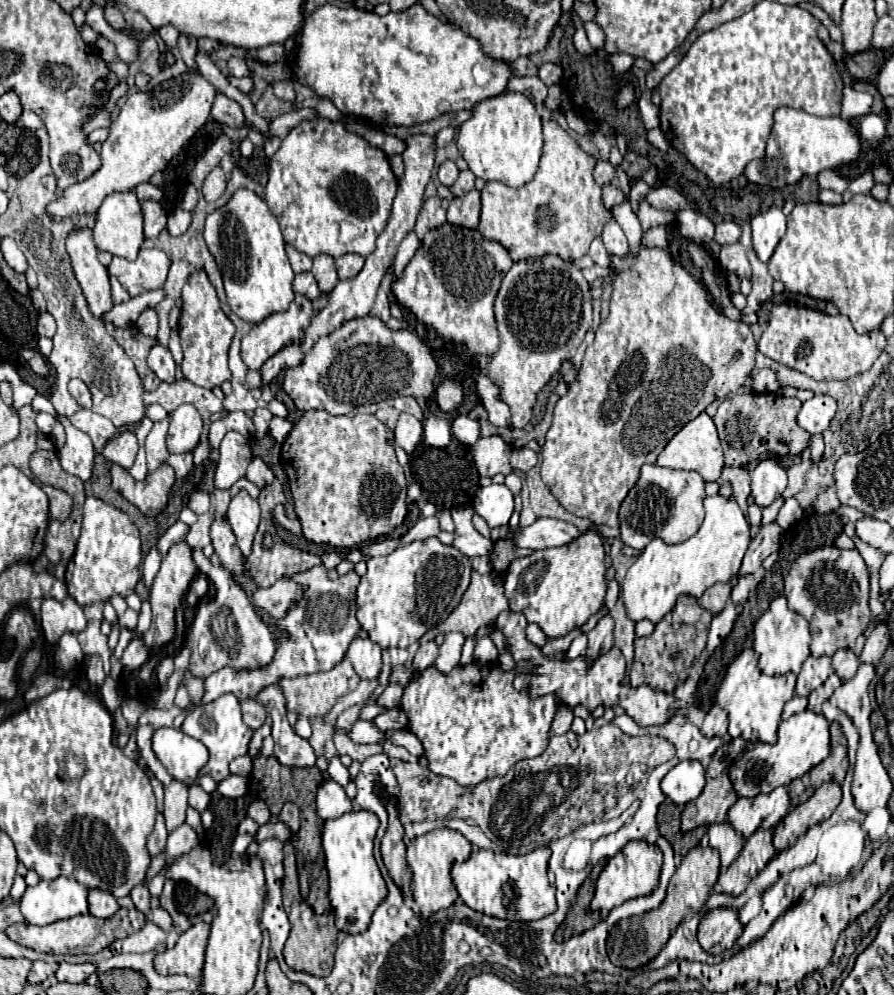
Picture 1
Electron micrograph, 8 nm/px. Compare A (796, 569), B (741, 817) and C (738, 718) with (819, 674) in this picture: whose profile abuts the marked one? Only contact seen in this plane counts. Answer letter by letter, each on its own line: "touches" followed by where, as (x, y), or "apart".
A: touches (820, 656)
B: apart
C: touches (795, 684)

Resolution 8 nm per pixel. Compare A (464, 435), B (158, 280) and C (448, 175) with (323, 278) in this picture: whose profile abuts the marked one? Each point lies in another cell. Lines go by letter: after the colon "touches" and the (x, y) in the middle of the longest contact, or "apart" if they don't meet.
A: apart
B: apart
C: apart

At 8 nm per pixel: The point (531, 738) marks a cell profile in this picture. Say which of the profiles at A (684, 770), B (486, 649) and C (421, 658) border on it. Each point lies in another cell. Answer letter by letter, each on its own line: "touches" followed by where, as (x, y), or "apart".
A: apart
B: touches (484, 664)
C: touches (426, 667)

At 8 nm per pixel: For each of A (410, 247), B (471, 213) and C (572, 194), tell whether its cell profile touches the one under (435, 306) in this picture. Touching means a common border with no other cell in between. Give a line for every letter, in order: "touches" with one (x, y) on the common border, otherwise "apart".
A: touches (408, 262)
B: touches (460, 226)
C: touches (496, 242)

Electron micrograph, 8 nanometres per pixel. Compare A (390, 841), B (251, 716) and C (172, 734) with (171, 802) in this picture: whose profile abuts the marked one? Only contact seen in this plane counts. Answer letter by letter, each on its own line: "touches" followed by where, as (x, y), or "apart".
A: apart
B: apart
C: touches (182, 781)

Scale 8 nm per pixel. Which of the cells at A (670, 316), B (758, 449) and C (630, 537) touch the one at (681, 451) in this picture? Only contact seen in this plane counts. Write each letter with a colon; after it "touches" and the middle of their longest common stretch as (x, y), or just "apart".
A: touches (676, 433)
B: touches (719, 440)
C: touches (682, 469)

